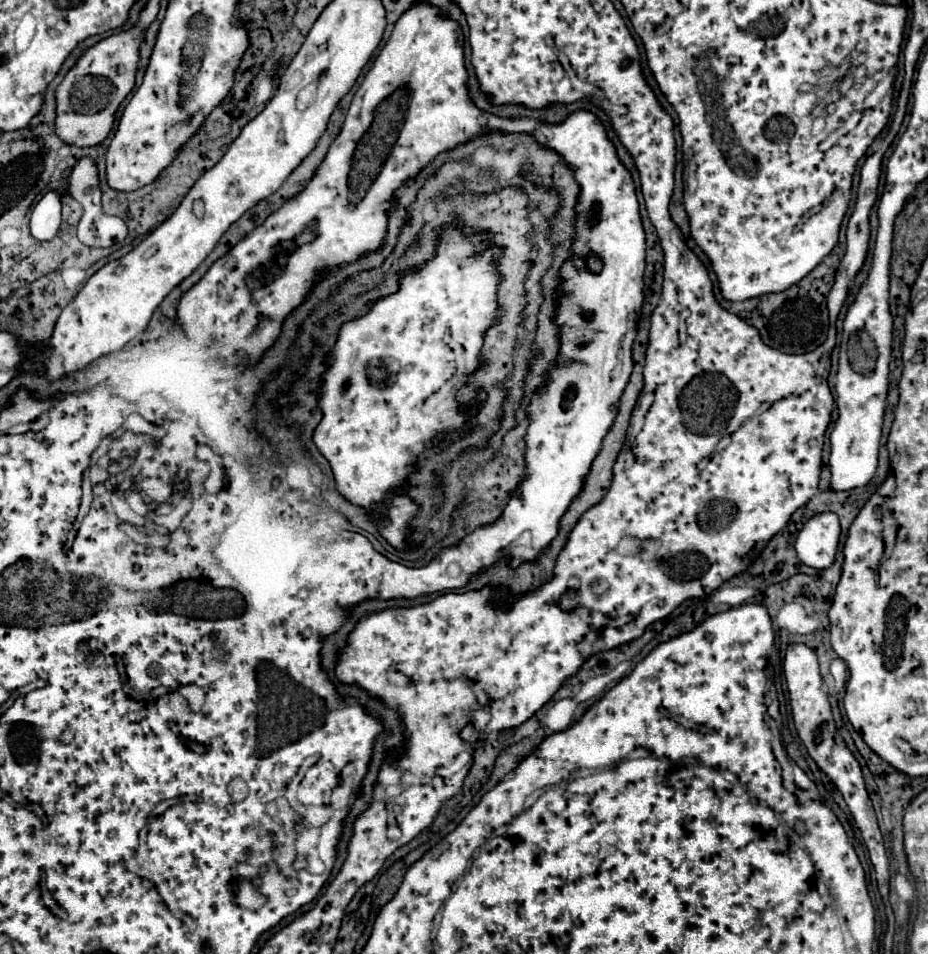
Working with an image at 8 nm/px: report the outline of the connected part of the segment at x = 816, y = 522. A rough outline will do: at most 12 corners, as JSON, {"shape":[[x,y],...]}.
{"shape":[[833,513],[811,517],[795,541],[809,567],[827,569],[839,545],[841,529]]}

